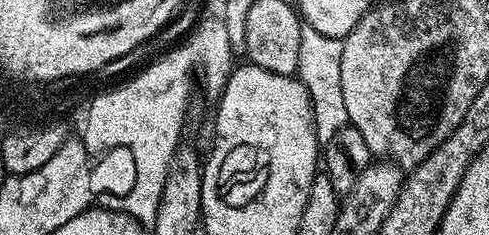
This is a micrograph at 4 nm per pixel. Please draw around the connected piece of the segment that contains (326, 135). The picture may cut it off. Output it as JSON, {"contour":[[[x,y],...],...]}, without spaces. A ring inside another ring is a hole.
{"contour":[[[303,24],[296,76],[310,99],[311,112],[314,114],[315,136],[318,137],[321,145],[331,141],[333,134],[349,125],[348,109],[341,90],[342,48],[342,40],[327,37],[323,33],[318,33],[312,26]]]}

